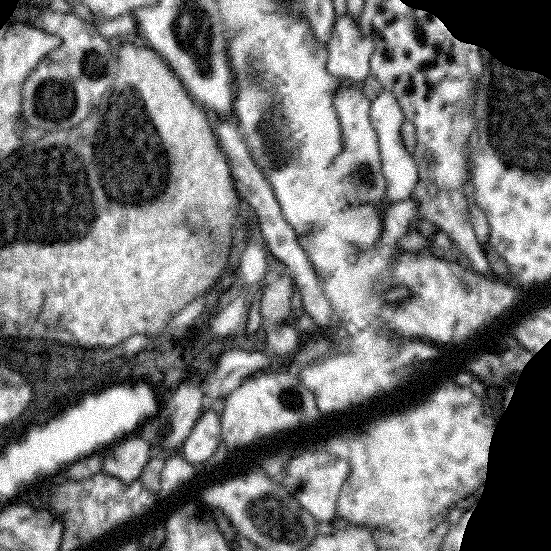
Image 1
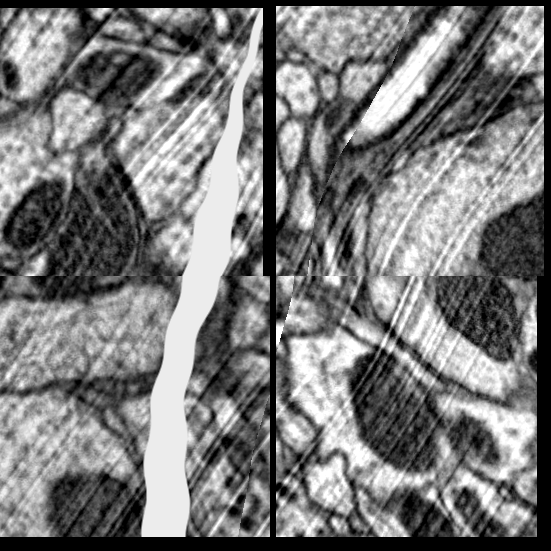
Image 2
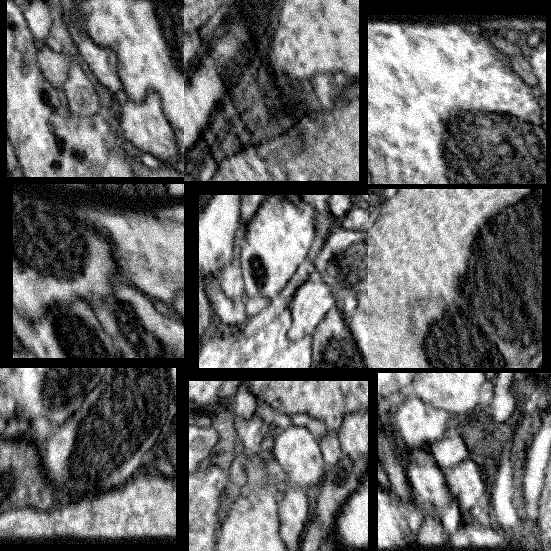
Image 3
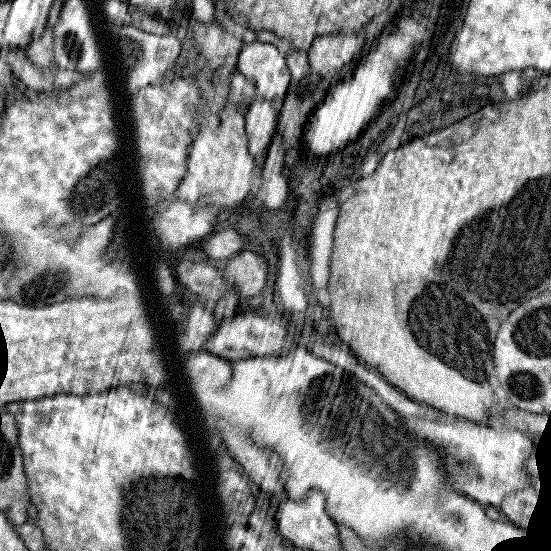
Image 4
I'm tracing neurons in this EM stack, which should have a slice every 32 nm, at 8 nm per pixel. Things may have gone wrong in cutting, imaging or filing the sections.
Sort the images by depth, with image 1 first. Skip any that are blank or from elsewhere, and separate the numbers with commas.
1, 2, 4, 3

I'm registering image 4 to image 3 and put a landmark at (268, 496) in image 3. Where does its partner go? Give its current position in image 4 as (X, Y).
(235, 111)

